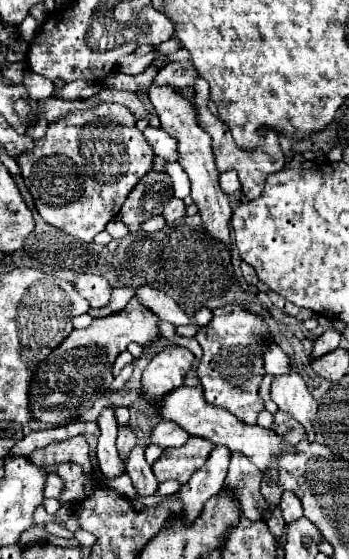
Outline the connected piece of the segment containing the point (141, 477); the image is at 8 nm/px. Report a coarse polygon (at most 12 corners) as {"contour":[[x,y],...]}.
{"contour":[[136,445],[126,459],[126,473],[140,497],[156,493],[158,481]]}

